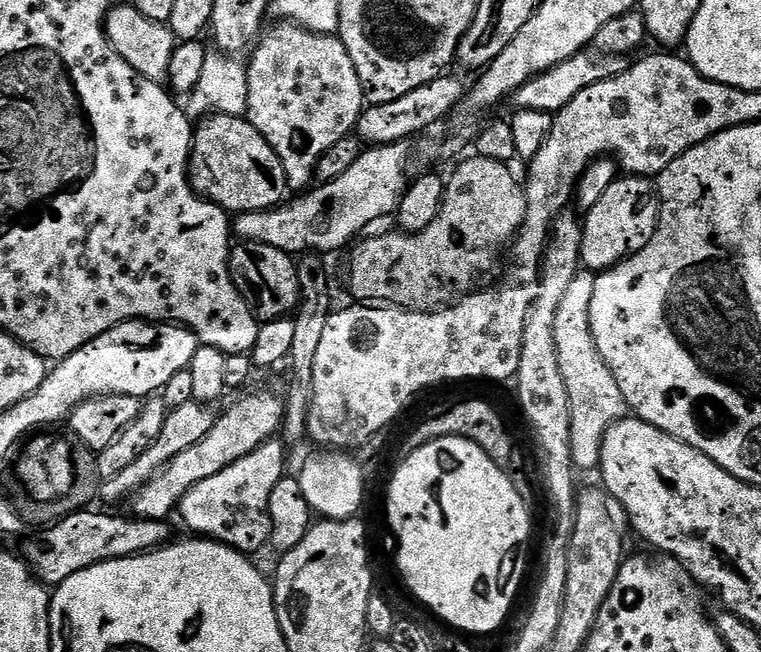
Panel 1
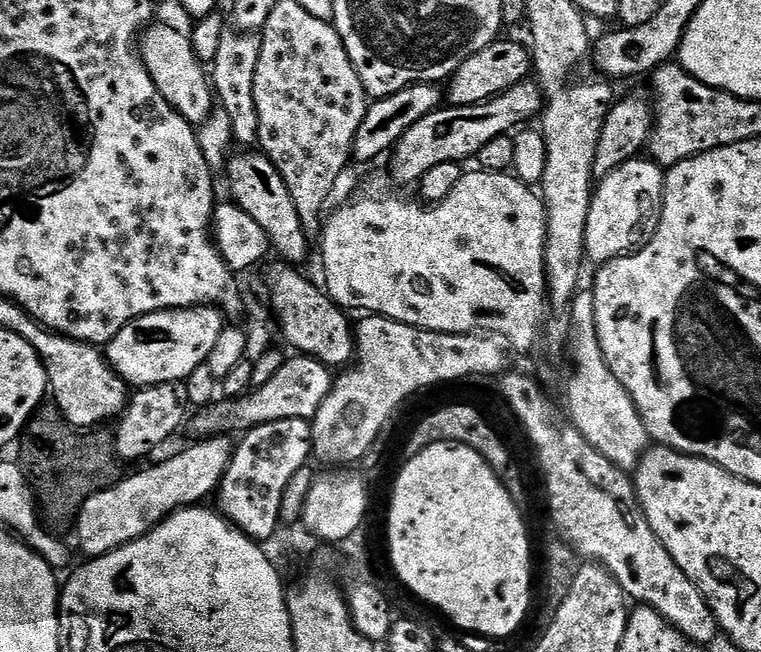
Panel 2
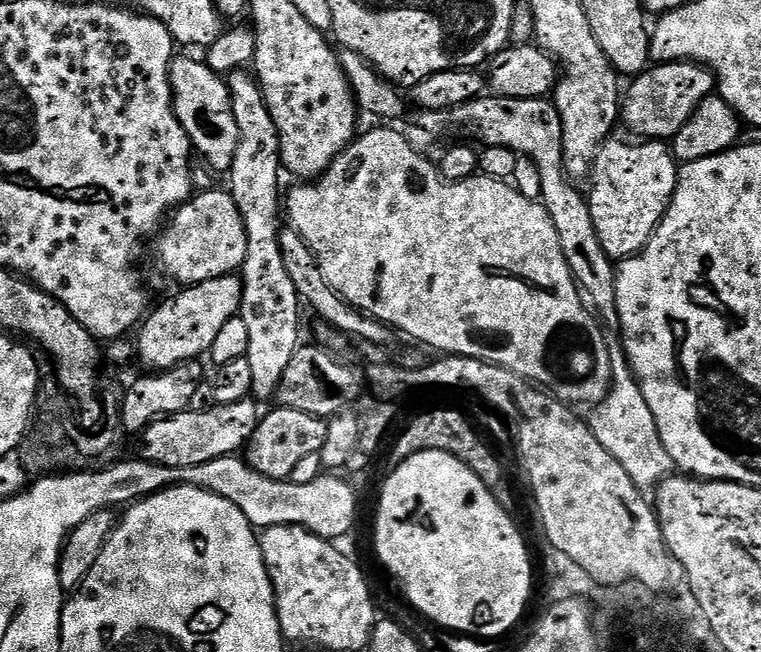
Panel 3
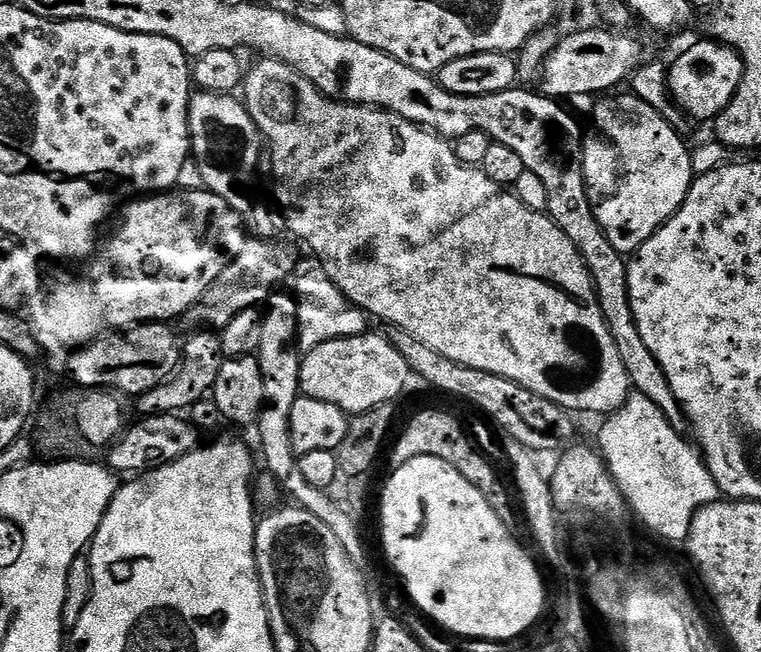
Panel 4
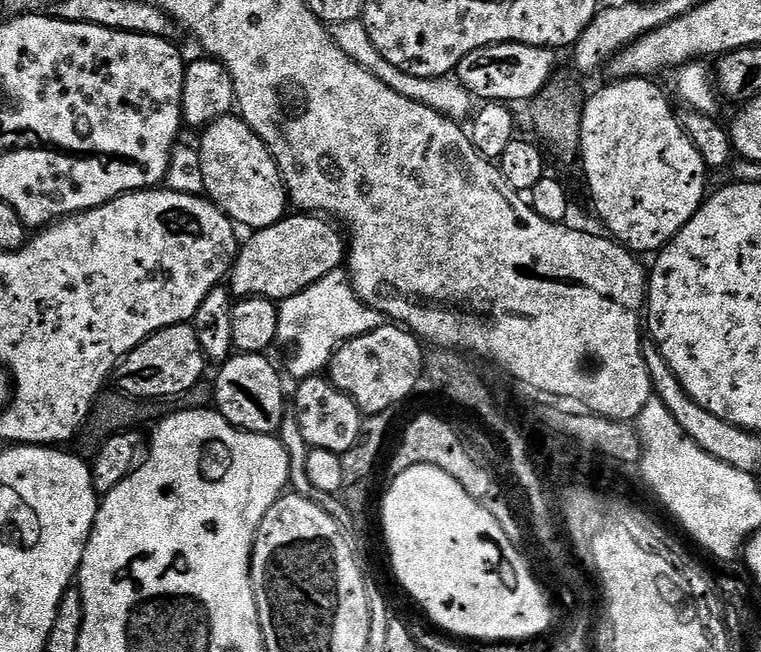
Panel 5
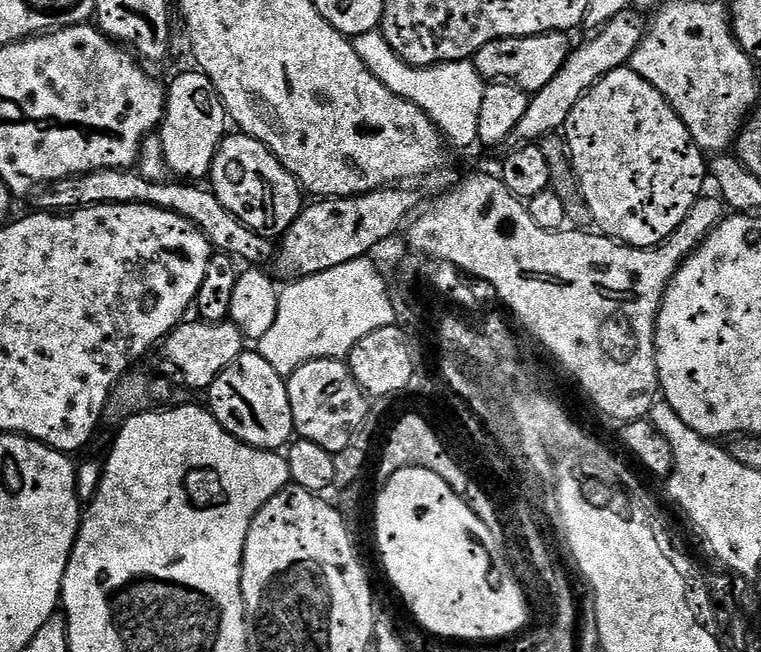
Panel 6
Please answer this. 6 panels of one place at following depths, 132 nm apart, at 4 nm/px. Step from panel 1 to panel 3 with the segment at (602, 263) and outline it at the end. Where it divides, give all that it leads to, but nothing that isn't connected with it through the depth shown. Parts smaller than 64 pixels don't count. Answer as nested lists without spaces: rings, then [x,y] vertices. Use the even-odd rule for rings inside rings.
[[[609,138],[601,146],[596,162],[592,165],[592,192],[589,191],[587,197],[590,214],[594,218],[594,230],[598,230],[598,242],[602,242],[602,250],[606,250],[606,254],[611,256],[613,261],[619,262],[637,255],[660,225],[660,220],[664,217],[664,211],[668,208],[676,189],[678,161],[667,143],[658,140],[633,142],[631,139],[616,139]]]

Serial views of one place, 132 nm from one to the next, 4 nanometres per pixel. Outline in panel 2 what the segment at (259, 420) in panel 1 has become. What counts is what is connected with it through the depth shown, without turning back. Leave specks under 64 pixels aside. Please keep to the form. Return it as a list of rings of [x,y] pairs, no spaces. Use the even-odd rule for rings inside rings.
[[[221,434],[218,436],[214,436],[211,438],[201,439],[199,442],[196,442],[196,445],[193,448],[184,448],[181,452],[176,452],[173,456],[168,456],[165,458],[161,464],[152,464],[149,463],[147,466],[149,468],[144,468],[141,472],[136,472],[133,476],[125,475],[119,482],[117,482],[114,486],[110,486],[106,490],[102,490],[101,492],[95,492],[92,497],[89,498],[86,503],[82,507],[80,507],[79,513],[74,521],[74,527],[76,527],[76,536],[80,539],[80,548],[85,552],[85,557],[95,558],[98,556],[104,556],[107,552],[112,552],[116,548],[122,547],[123,544],[129,544],[131,540],[137,540],[140,536],[144,536],[151,530],[155,528],[157,524],[160,524],[167,518],[167,516],[171,516],[173,512],[182,509],[182,508],[191,508],[193,506],[199,505],[201,502],[207,501],[204,500],[208,495],[215,493],[217,491],[218,485],[222,477],[224,476],[224,471],[228,469],[228,463],[232,461],[234,455],[234,444],[232,444],[227,435]]]

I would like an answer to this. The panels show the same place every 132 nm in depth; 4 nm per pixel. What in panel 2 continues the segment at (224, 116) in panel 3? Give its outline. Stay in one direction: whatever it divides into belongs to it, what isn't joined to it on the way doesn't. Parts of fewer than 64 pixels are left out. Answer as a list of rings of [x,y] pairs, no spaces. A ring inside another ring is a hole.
[[[153,22],[144,29],[142,39],[138,44],[138,51],[154,86],[162,94],[162,98],[166,98],[166,102],[170,102],[173,110],[182,118],[186,118],[189,124],[193,126],[203,124],[204,119],[214,110],[214,89],[205,65],[201,64],[199,58],[194,54],[191,35],[187,31],[179,32],[172,24]]]

